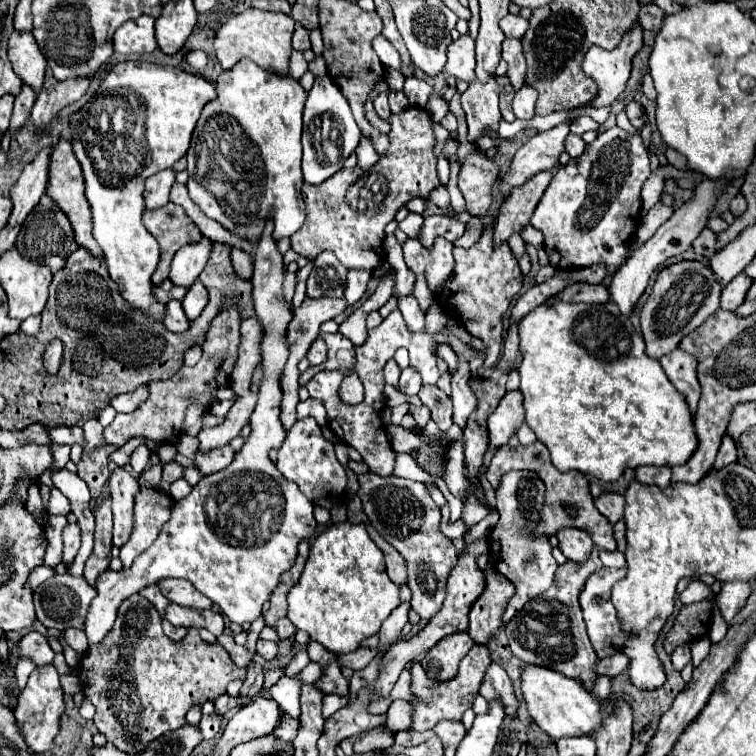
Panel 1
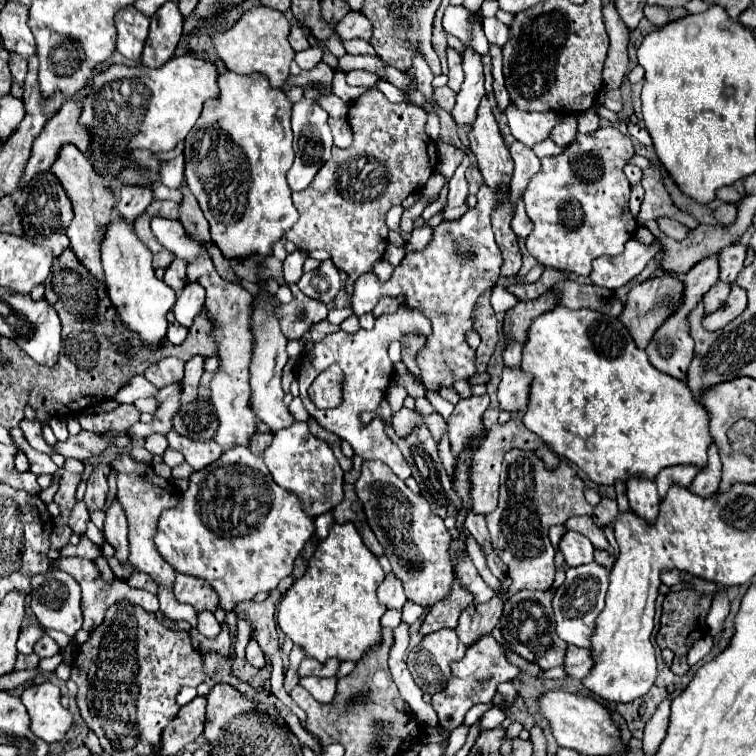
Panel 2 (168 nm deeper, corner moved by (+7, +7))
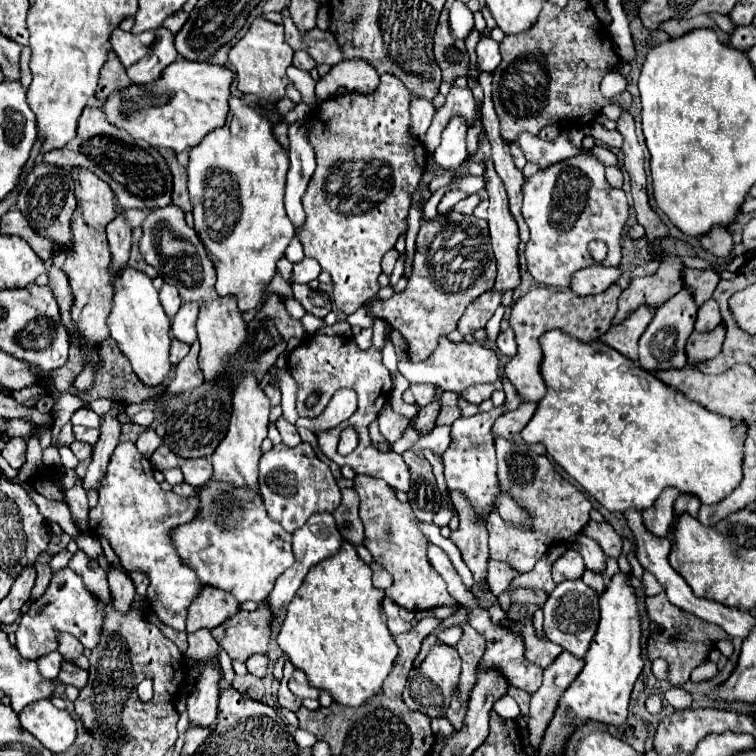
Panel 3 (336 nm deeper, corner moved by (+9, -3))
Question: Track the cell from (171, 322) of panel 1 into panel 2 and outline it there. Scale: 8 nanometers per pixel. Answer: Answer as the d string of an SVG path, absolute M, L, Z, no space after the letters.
M169 312L167 314L167 320L169 320L169 332L167 332L167 340L171 342L171 344L183 344L183 340L185 340L185 336L187 336L187 328L183 328L177 320L175 320L175 316Z

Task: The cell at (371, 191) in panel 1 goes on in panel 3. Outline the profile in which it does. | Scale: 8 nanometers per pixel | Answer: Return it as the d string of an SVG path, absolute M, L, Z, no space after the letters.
M383 74L381 76L381 84L375 92L371 94L353 94L353 92L347 92L347 94L337 94L329 100L323 102L323 106L311 114L309 122L311 122L311 140L313 140L313 148L317 152L317 172L313 176L313 180L309 182L309 188L303 196L303 208L305 208L305 224L303 228L297 230L297 238L301 240L303 244L303 250L305 250L305 256L309 258L315 258L323 270L327 270L333 278L333 302L335 306L343 312L343 314L353 314L355 310L359 310L363 306L363 302L375 298L375 294L379 292L379 272L381 272L381 258L387 250L391 250L399 238L399 234L405 234L407 230L407 212L409 212L409 206L411 206L411 198L413 198L413 192L417 190L419 186L419 180L421 180L421 174L425 172L425 166L427 166L427 150L425 150L425 144L415 138L411 132L409 132L409 124L411 124L411 112L409 112L409 100L411 100L411 92L405 88L405 84L391 76L391 74Z

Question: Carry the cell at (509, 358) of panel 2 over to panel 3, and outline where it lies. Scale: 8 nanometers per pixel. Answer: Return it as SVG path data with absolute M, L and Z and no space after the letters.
M507 328L505 332L499 334L497 346L499 346L501 354L505 354L505 356L509 356L509 358L513 358L513 356L517 354L517 344L515 344L515 336L513 336L513 330L511 330L511 328Z

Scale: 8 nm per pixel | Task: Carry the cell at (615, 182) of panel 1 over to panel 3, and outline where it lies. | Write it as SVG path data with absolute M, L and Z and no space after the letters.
M583 150L573 158L551 164L549 168L529 176L523 184L521 212L531 230L531 238L525 248L527 268L537 282L569 288L571 276L593 264L587 244L595 238L603 240L609 248L605 266L619 266L629 204L623 190L609 186L605 180L605 166L591 152Z

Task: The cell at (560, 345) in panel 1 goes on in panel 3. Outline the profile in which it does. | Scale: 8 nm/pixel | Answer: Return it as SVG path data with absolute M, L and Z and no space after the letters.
M549 330L539 338L539 344L543 350L541 376L547 394L537 404L529 424L521 430L521 438L527 444L543 444L551 458L601 506L611 512L625 512L629 508L645 510L667 486L695 494L701 504L715 504L737 488L743 476L741 440L745 426L735 428L729 418L687 400L681 392L669 388L601 340L581 342L563 330Z

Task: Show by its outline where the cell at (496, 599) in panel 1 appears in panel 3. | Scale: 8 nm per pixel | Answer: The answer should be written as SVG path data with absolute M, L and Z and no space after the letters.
M461 624L463 628L463 636L457 644L457 650L461 654L463 660L463 672L461 672L461 680L459 680L459 688L461 688L461 696L467 696L477 680L477 662L485 652L485 638L471 628L469 624Z

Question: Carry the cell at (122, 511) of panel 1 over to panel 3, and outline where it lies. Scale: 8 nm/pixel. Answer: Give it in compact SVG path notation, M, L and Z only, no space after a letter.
M109 564L107 570L107 578L109 578L109 588L113 592L113 608L117 612L127 612L129 604L135 598L135 586L133 580L129 578L127 572L115 568L113 564Z

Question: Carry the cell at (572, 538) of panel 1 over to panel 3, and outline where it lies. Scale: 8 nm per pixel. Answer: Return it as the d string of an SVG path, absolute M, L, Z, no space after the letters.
M569 548L563 556L559 556L555 562L553 562L553 580L555 584L559 582L565 582L565 580L575 580L575 578L581 578L585 572L585 564L583 564L583 558L577 550Z

